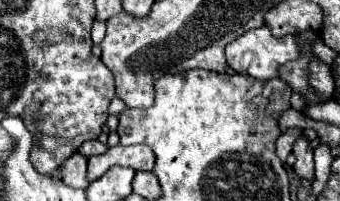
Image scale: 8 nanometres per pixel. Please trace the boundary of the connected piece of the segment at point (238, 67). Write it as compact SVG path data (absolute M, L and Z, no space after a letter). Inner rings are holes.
M267 26L249 30L247 34L239 36L237 40L233 40L231 44L227 44L225 48L227 54L227 62L229 66L239 72L239 74L247 74L251 78L257 80L269 80L269 78L279 78L279 68L287 62L299 60L301 56L301 46L295 42L295 36L285 36L285 38L275 38L271 34L271 30Z

